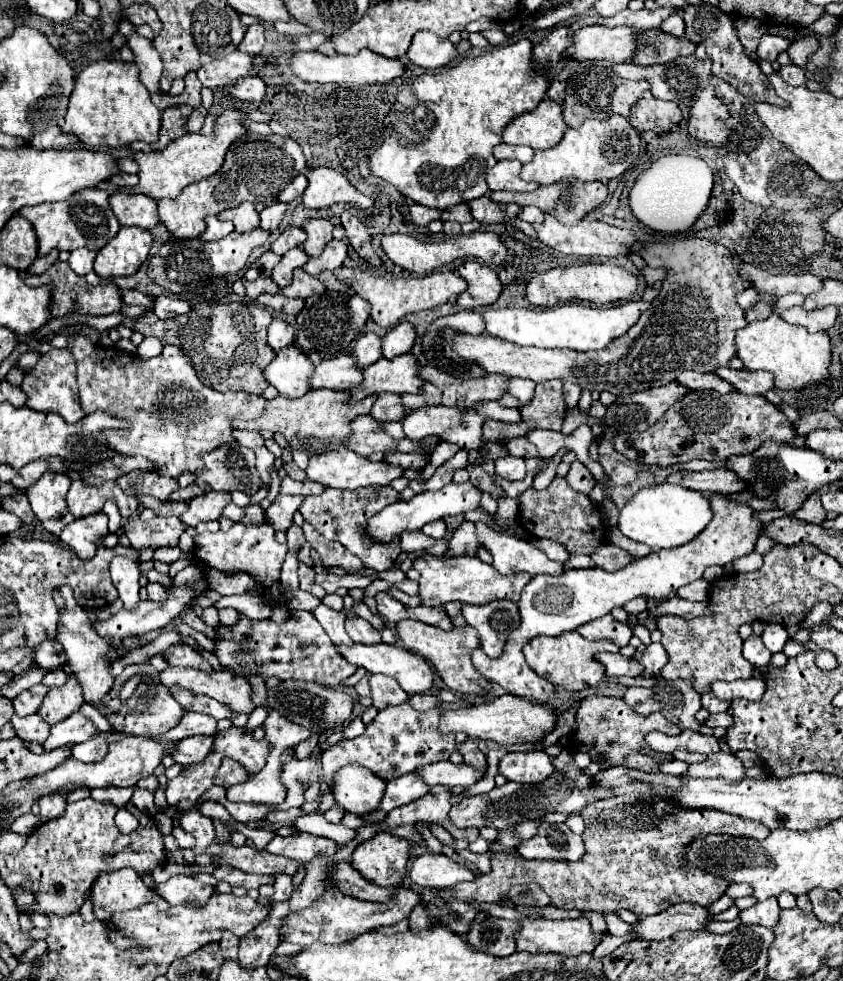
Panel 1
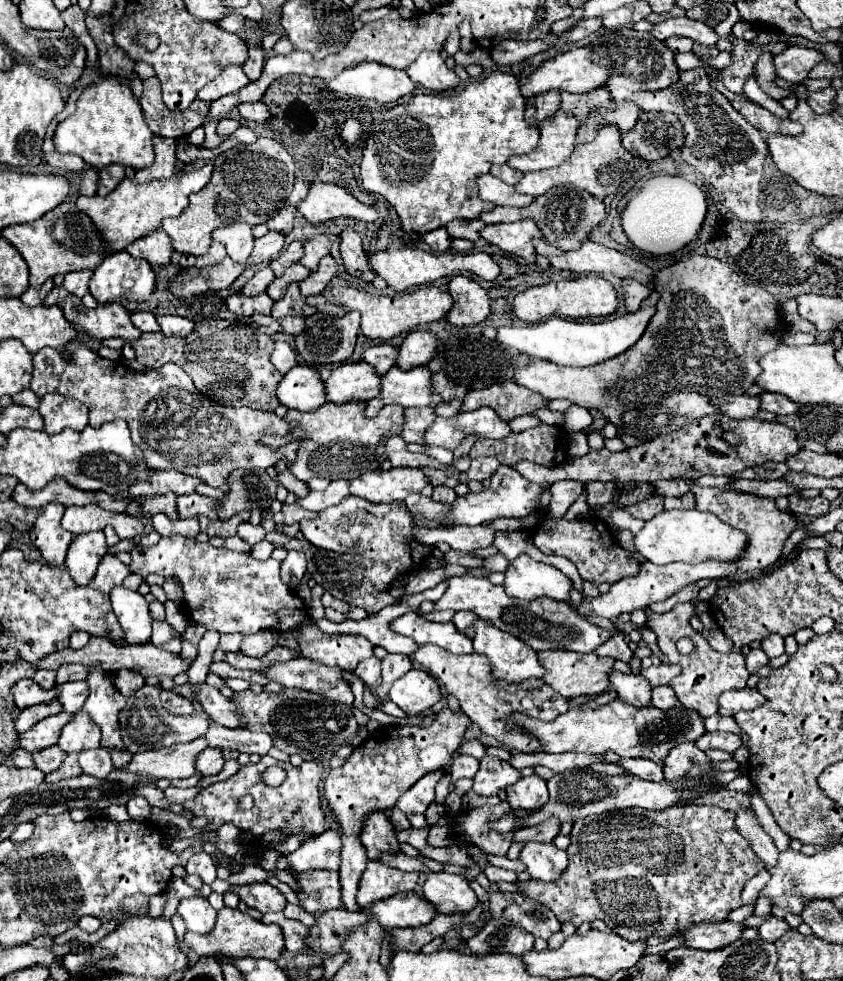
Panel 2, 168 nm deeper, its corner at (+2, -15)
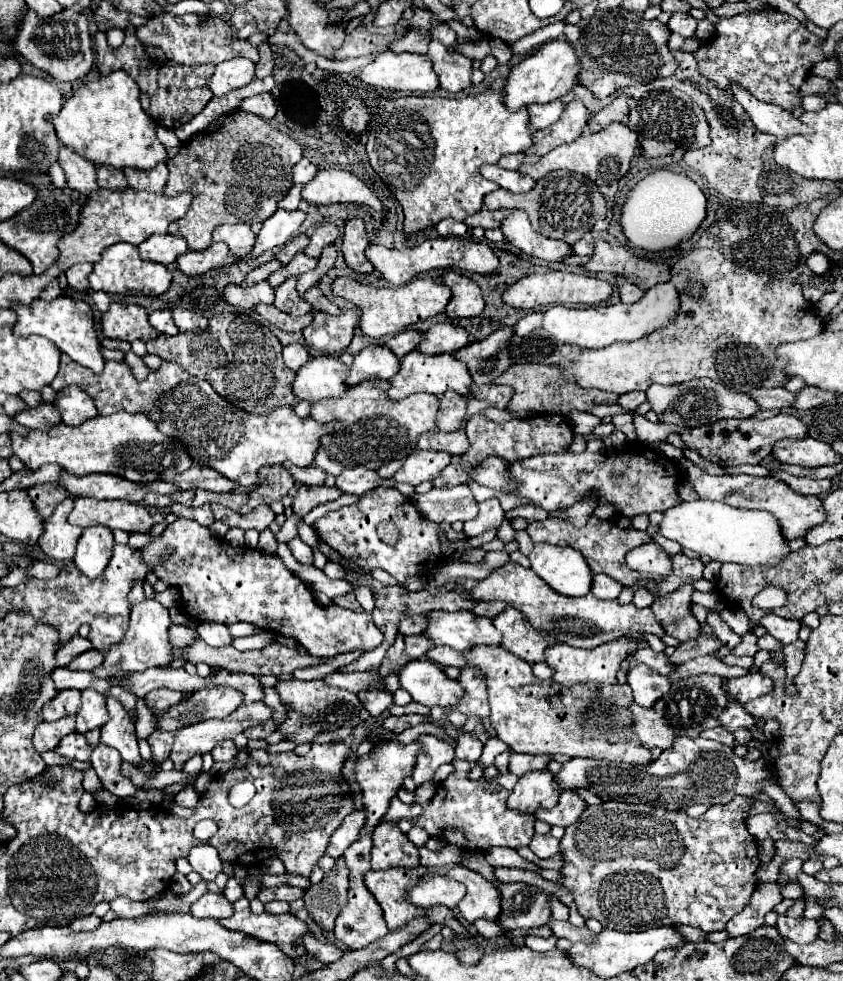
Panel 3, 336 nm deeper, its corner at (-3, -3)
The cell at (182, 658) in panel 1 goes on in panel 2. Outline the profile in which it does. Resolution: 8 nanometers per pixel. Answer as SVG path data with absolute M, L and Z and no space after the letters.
M193 684L193 688L199 692L201 706L205 712L209 712L209 716L213 718L215 724L221 724L221 726L233 728L233 730L243 728L237 706L229 698L225 698L217 688L213 688L209 684Z

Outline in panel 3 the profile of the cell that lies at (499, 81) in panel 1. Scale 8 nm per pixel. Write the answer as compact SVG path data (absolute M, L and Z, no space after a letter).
M492 86L464 98L402 96L390 100L378 116L370 118L366 130L366 154L374 172L382 176L384 184L404 208L404 232L418 232L428 226L436 226L448 216L460 220L478 212L482 206L482 198L488 192L498 190L498 184L484 180L478 174L478 168L482 164L496 164L504 154L526 152L534 144L532 134L534 130L530 128L528 110L522 108L510 112L502 100L502 90L496 90Z

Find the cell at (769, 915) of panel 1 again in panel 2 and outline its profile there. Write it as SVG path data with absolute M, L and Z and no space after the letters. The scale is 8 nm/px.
M771 916L767 922L763 922L763 924L759 926L759 936L761 936L763 940L767 940L767 942L775 942L775 940L779 940L787 930L789 930L789 924L787 924L785 920L779 920L779 918Z

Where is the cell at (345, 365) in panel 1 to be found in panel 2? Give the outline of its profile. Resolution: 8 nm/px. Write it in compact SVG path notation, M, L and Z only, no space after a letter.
M365 362L345 364L333 370L331 378L325 382L327 400L335 404L371 400L381 392L381 376L377 370Z

